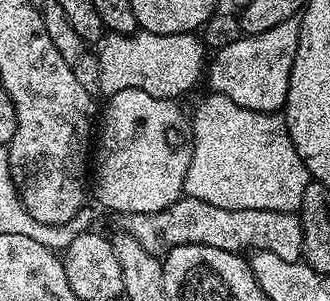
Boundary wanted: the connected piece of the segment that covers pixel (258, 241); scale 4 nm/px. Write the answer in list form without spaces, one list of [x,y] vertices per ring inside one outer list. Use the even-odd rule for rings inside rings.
[[[183,195],[172,206],[152,214],[125,214],[121,217],[121,227],[144,250],[161,257],[181,244],[207,244],[216,250],[241,253],[242,248],[250,248],[251,253],[271,252],[284,262],[299,262],[304,250],[304,230],[302,217],[298,212],[280,210],[224,210],[208,202]]]

